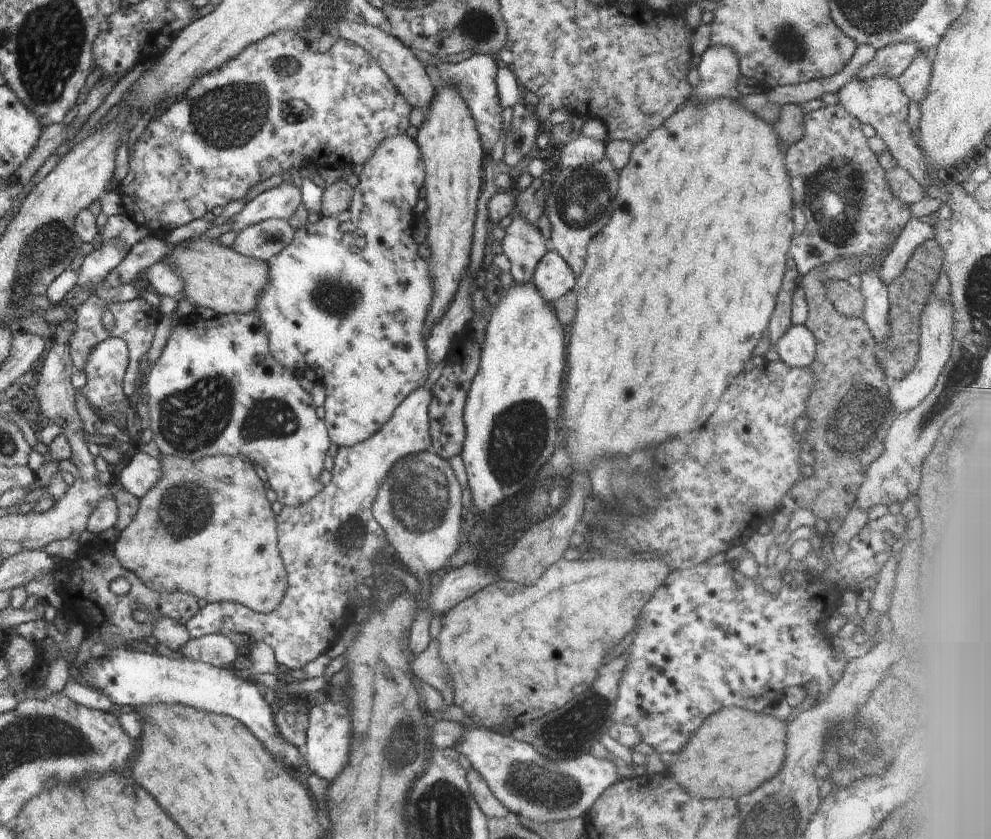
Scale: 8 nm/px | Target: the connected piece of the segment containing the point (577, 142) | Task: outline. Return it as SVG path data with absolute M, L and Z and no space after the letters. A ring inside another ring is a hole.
M583 135L572 138L566 146L560 149L560 165L568 168L580 168L584 164L596 164L596 162L606 158L605 142Z

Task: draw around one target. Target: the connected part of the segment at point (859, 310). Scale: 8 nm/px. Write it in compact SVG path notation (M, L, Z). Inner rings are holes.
M832 279L826 286L826 296L842 316L863 318L864 296L858 287L843 279Z

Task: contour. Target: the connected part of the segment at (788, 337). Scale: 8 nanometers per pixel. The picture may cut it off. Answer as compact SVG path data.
M794 326L776 342L780 360L788 366L808 367L816 358L815 336L805 326Z

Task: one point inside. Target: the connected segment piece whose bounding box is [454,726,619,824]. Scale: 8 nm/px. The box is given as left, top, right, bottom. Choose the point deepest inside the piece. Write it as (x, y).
(540, 790)

